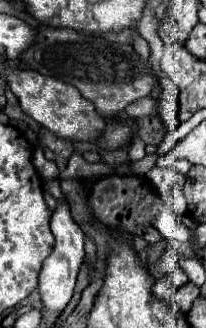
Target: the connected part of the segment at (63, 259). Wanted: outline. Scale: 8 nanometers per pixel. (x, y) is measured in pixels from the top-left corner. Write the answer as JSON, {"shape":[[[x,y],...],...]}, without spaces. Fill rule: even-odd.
{"shape":[[[57,182],[49,186],[49,192],[59,202],[59,206],[55,208],[55,212],[51,216],[51,232],[55,236],[55,248],[53,248],[51,256],[45,260],[45,264],[41,268],[39,292],[41,292],[41,298],[43,298],[45,308],[49,312],[61,312],[69,304],[69,300],[73,296],[73,290],[75,290],[79,266],[81,266],[83,256],[85,256],[85,248],[83,248],[85,246],[85,234],[83,234],[81,226],[73,220],[73,216],[69,212],[69,204],[65,202],[65,198],[63,198]]]}

